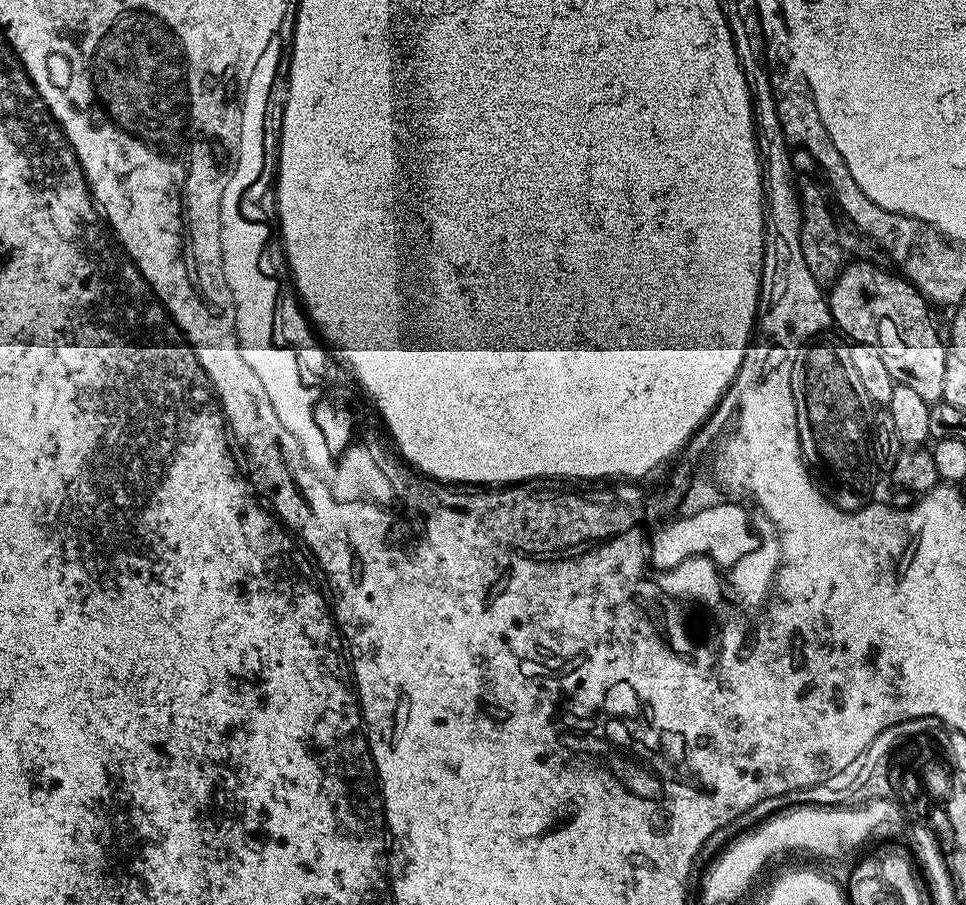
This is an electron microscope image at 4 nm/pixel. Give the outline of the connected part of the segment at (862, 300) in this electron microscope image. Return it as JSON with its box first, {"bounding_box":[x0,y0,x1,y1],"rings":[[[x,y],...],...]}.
{"bounding_box":[827,260,949,401],"rings":[[[868,260],[845,263],[827,293],[832,324],[840,327],[852,344],[874,346],[897,384],[910,386],[923,400],[939,401],[949,353],[944,352],[936,324],[928,313],[929,301],[911,282],[892,272]]]}

